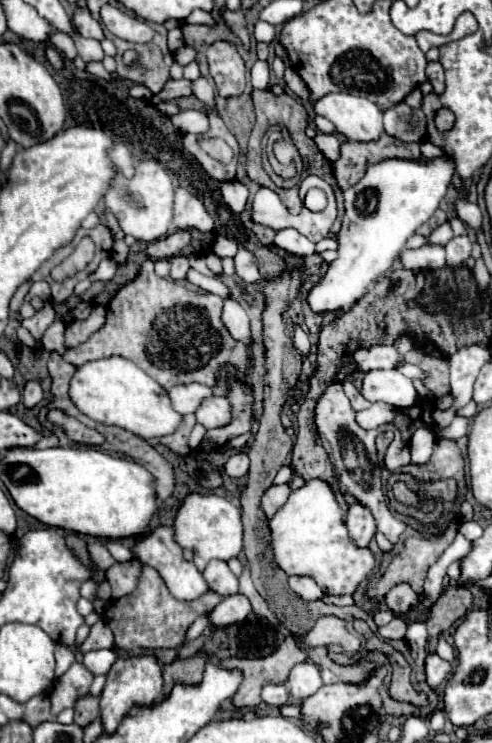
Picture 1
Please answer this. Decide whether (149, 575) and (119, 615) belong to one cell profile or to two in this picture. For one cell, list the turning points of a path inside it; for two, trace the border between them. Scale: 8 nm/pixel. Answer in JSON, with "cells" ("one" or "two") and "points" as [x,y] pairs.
{"cells":"one","points":[[139,599]]}

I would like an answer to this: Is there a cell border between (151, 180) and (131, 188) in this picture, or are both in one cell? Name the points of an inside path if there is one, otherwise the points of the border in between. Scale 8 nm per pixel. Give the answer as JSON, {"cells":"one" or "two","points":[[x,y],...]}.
{"cells":"one","points":[[141,185]]}

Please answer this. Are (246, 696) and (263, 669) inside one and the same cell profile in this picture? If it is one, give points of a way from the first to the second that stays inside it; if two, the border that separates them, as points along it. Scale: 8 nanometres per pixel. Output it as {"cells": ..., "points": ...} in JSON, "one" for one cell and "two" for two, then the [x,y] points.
{"cells":"one","points":[[255,684]]}

